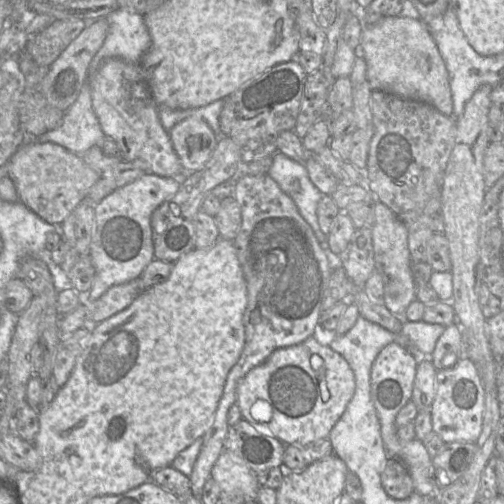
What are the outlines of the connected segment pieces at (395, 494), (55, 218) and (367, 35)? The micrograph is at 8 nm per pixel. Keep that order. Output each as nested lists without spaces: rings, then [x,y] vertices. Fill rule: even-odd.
[[[389,457],[381,473],[381,484],[393,499],[403,500],[414,492],[412,478],[406,465],[396,457]]]
[[[35,140],[25,142],[18,148],[8,161],[8,169],[19,201],[54,225],[61,225],[101,177],[101,172],[87,164],[83,155],[52,142]]]
[[[400,14],[382,18],[372,25],[363,26],[360,45],[356,47],[355,53],[356,56],[362,56],[366,62],[366,77],[372,91],[382,90],[401,98],[422,101],[432,105],[446,116],[452,115],[449,75],[436,43],[421,19]]]

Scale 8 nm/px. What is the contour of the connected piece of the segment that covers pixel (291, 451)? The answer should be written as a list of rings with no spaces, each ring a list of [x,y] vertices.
[[[321,439],[303,446],[285,446],[283,468],[285,471],[301,471],[313,462],[334,454],[330,440]]]

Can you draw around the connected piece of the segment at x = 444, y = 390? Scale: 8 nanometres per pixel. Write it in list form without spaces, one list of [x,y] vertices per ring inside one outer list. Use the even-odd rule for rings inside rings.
[[[461,357],[452,368],[437,370],[436,393],[431,407],[432,430],[445,443],[476,443],[482,431],[484,408],[484,385],[470,358]]]

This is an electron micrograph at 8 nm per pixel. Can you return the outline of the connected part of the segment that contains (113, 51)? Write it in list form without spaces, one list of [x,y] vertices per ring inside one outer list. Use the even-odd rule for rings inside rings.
[[[117,9],[105,18],[109,29],[105,41],[94,56],[90,75],[106,60],[120,58],[129,63],[138,63],[151,46],[151,37],[144,16],[127,9]]]

